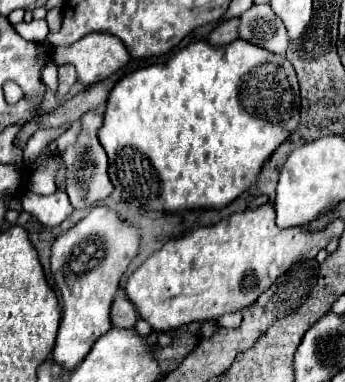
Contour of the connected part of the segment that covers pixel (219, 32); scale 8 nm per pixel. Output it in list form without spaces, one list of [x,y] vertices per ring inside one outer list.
[[[230,18],[230,20],[220,22],[212,30],[212,34],[208,36],[208,42],[212,46],[226,46],[226,44],[230,44],[232,40],[238,38],[238,24],[240,24],[240,18]]]

